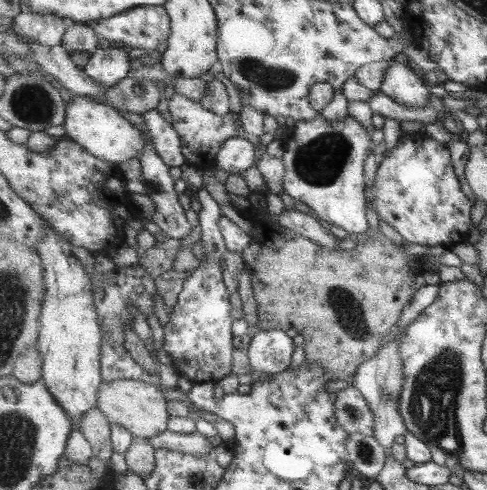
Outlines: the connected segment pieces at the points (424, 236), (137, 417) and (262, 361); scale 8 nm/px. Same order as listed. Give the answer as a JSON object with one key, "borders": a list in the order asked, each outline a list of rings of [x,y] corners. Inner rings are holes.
{"borders":[[[[425,132],[407,134],[398,141],[387,157],[378,158],[377,176],[370,188],[374,197],[372,203],[378,218],[385,220],[407,242],[423,246],[442,245],[449,249],[454,244],[468,242],[471,232],[471,198],[461,192],[461,180],[455,174],[455,166],[451,164],[451,152],[445,145],[433,139]]],[[[115,379],[103,381],[99,391],[98,407],[108,416],[112,425],[119,424],[127,428],[135,437],[150,439],[169,430],[169,415],[167,398],[157,389],[157,382],[150,384],[150,380]]],[[[271,328],[259,330],[252,337],[246,353],[253,370],[276,375],[285,372],[291,366],[295,346],[293,337],[287,336],[285,331],[279,328]]]]}

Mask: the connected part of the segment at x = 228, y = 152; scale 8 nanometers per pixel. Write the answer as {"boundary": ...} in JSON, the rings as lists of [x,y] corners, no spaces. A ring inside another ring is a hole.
{"boundary":[[[241,136],[229,138],[217,154],[218,168],[230,174],[249,170],[255,164],[255,147],[253,142]]]}

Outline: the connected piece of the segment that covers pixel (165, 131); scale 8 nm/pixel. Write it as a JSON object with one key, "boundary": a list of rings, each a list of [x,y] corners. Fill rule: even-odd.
{"boundary":[[[153,110],[147,112],[144,116],[147,131],[153,137],[155,149],[163,162],[168,167],[182,167],[187,162],[187,157],[183,154],[182,142],[177,129],[171,122],[167,122],[161,112]]]}

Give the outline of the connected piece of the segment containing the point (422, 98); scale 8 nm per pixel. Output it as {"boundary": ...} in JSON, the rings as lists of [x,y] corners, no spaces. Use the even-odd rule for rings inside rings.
{"boundary":[[[393,64],[380,90],[400,104],[425,108],[431,98],[428,86],[418,71],[411,70],[406,64]]]}

